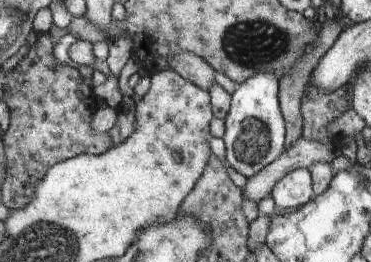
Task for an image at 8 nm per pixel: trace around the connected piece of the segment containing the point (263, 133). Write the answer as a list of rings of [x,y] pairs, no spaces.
[[[260,72],[248,78],[232,94],[230,111],[225,121],[227,162],[246,179],[264,170],[276,161],[287,144],[287,125],[280,109],[280,81],[273,72]]]

